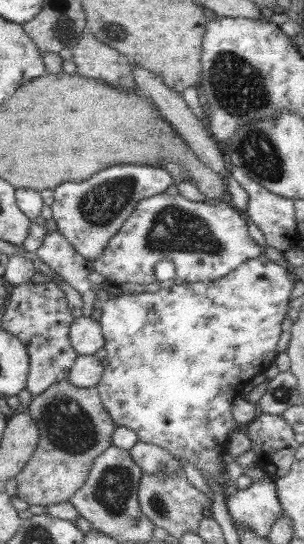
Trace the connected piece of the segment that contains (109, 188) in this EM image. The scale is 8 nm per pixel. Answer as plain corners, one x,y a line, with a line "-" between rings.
116,165
108,171
98,171
90,179
68,181
59,185
54,190
54,202
50,206
52,217
56,221
57,231
70,240
92,265
114,235
118,234
128,215
135,209
136,202
162,193
173,184
172,176
163,167

